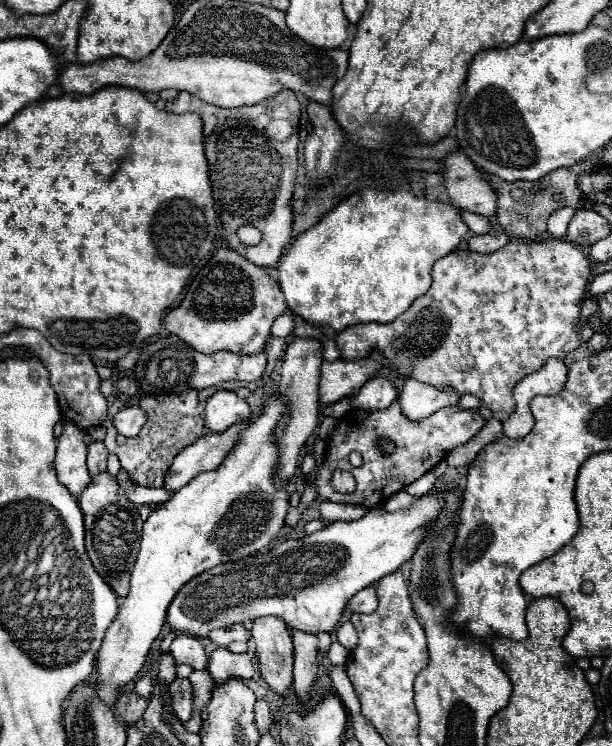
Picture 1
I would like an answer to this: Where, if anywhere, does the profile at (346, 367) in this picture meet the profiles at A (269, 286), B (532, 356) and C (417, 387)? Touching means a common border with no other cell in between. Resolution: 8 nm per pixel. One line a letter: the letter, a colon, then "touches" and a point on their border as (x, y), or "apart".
A: apart
B: touches (367, 357)
C: apart

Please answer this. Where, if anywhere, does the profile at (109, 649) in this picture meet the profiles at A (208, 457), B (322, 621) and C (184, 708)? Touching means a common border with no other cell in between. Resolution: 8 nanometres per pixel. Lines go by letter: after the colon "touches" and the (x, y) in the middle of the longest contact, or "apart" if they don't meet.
A: touches (221, 462)
B: touches (198, 575)
C: apart

